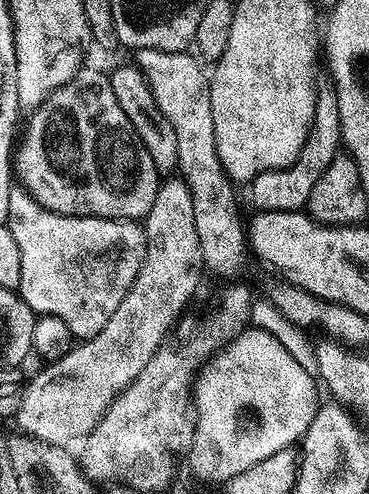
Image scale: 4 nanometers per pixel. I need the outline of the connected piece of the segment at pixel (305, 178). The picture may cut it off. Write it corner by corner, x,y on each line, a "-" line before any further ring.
325,79
320,82
317,90
313,125
309,128
309,134
303,143
303,151
299,151
299,159
295,159
291,167
268,169
253,178
248,186
249,197
254,205
252,208
257,211
291,211
292,213
304,210
309,203
311,187
319,183
319,175
327,171
327,163
331,163
331,159
337,157
342,145
337,92
333,90
332,80

